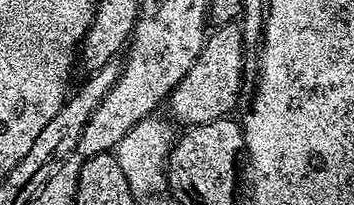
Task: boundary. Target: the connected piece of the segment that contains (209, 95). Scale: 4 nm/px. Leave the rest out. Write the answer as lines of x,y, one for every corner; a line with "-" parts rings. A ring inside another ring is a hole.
239,24
217,25
207,34
202,51
190,71
173,87
166,102
166,109
172,112
173,122
181,121
181,126
201,125
227,118
236,105
236,96
240,93
240,72
244,69
244,41
240,38

